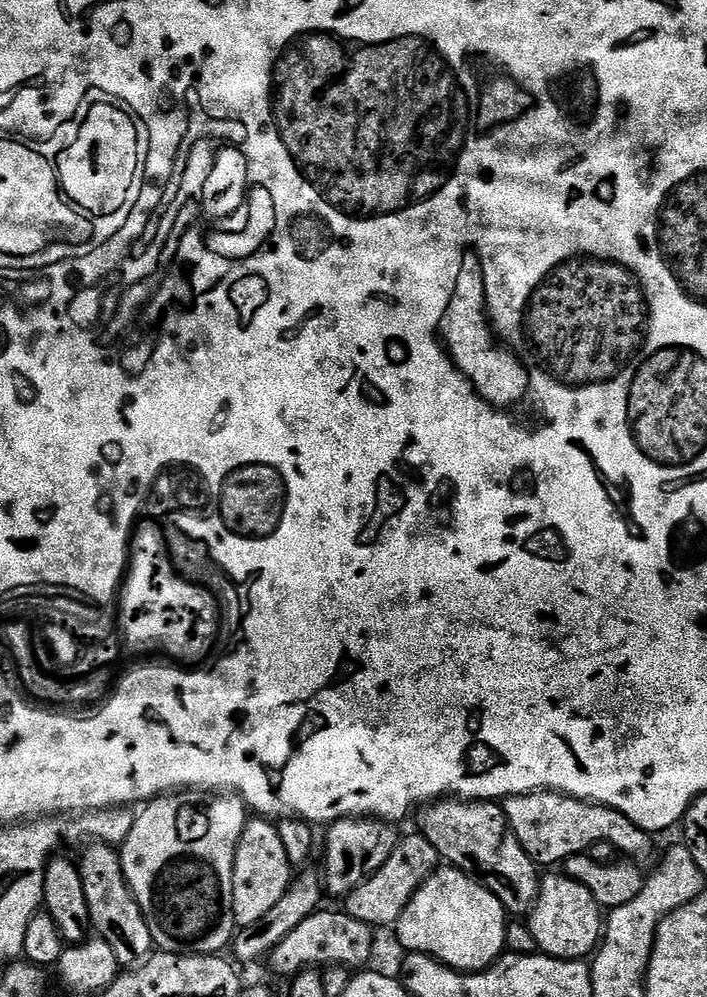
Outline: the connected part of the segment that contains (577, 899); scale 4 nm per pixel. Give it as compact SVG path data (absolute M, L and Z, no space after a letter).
M563 874L539 881L536 901L526 917L530 934L534 934L537 949L558 960L578 960L595 953L602 939L602 909L600 903L580 882Z

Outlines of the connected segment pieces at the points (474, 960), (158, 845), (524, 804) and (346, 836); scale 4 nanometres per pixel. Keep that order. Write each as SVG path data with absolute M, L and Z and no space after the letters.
M441 866L422 882L396 920L394 931L405 953L421 952L458 972L481 972L495 964L505 951L506 913L502 902L472 876Z
M177 790L147 801L136 812L136 821L119 849L126 882L150 926L153 945L179 956L214 956L231 945L238 925L232 910L234 854L250 819L249 809L235 794L205 794Z
M528 792L524 796L509 796L502 807L510 830L518 838L522 850L526 850L528 857L540 866L563 865L566 858L587 853L597 846L617 848L620 854L636 862L645 862L652 856L653 837L630 822L626 814L604 804L576 800L560 792Z
M349 818L327 825L328 841L324 844L322 883L329 897L347 897L363 880L382 870L386 858L390 858L398 843L398 835L392 828L395 827L391 823L375 818Z

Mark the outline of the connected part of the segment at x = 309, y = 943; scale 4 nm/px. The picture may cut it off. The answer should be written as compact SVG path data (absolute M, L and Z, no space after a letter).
M317 910L306 918L297 929L282 940L274 951L268 953L266 964L272 967L278 976L290 978L307 968L325 968L329 966L354 968L365 967L372 958L374 930L371 925L358 922L348 913L324 912Z

